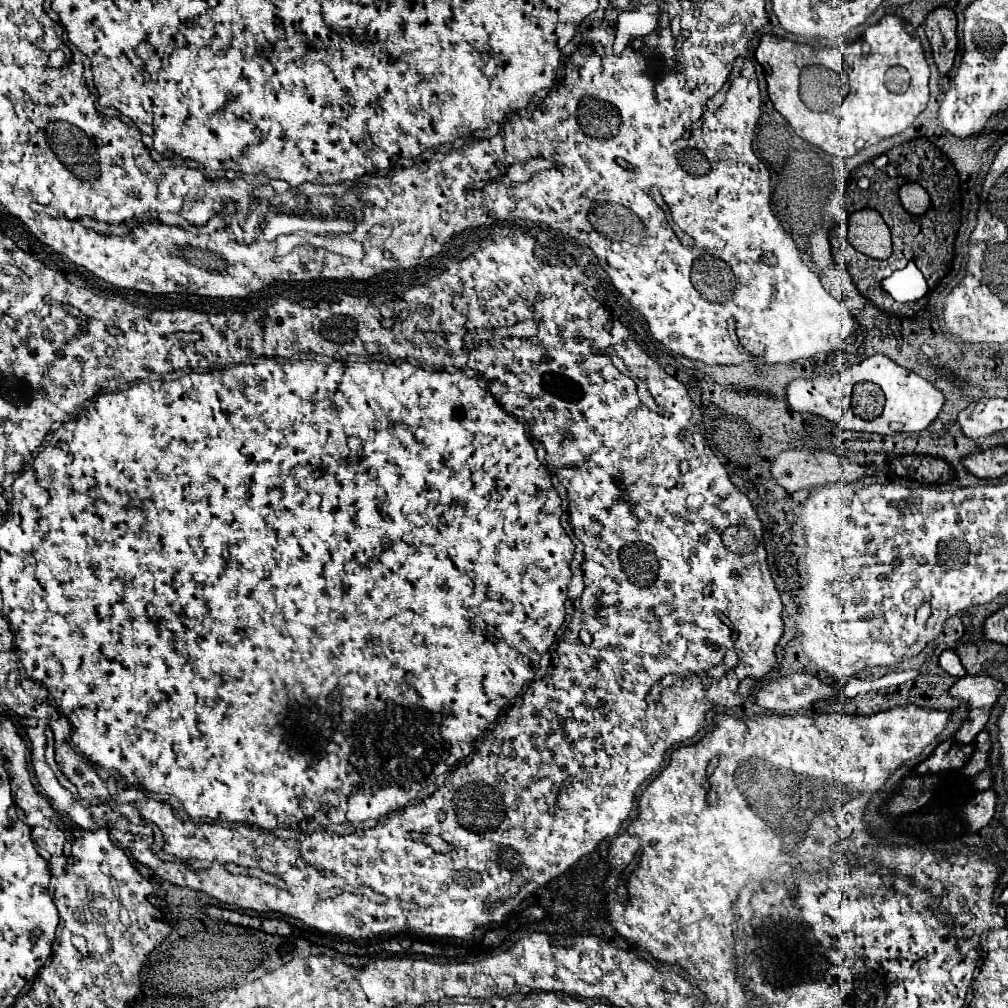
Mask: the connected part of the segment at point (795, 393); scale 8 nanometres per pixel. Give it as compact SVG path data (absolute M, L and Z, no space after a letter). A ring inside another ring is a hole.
M872 355L862 365L854 365L828 379L794 379L786 393L790 407L798 413L814 413L840 425L842 429L880 435L892 435L892 423L900 423L902 431L922 431L938 417L944 405L942 391L884 355ZM864 383L870 383L872 389L866 389Z

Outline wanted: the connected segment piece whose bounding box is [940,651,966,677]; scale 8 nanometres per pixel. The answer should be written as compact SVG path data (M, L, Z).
M944 651L944 653L940 655L940 667L942 667L946 673L950 673L952 677L962 677L962 675L966 675L966 673L956 673L956 653L954 653L954 651Z

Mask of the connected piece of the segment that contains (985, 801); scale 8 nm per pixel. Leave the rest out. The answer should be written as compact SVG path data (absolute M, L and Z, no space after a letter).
M988 789L988 791L980 791L972 801L968 801L962 809L964 817L968 819L970 831L978 831L982 827L986 827L996 811L996 791Z

